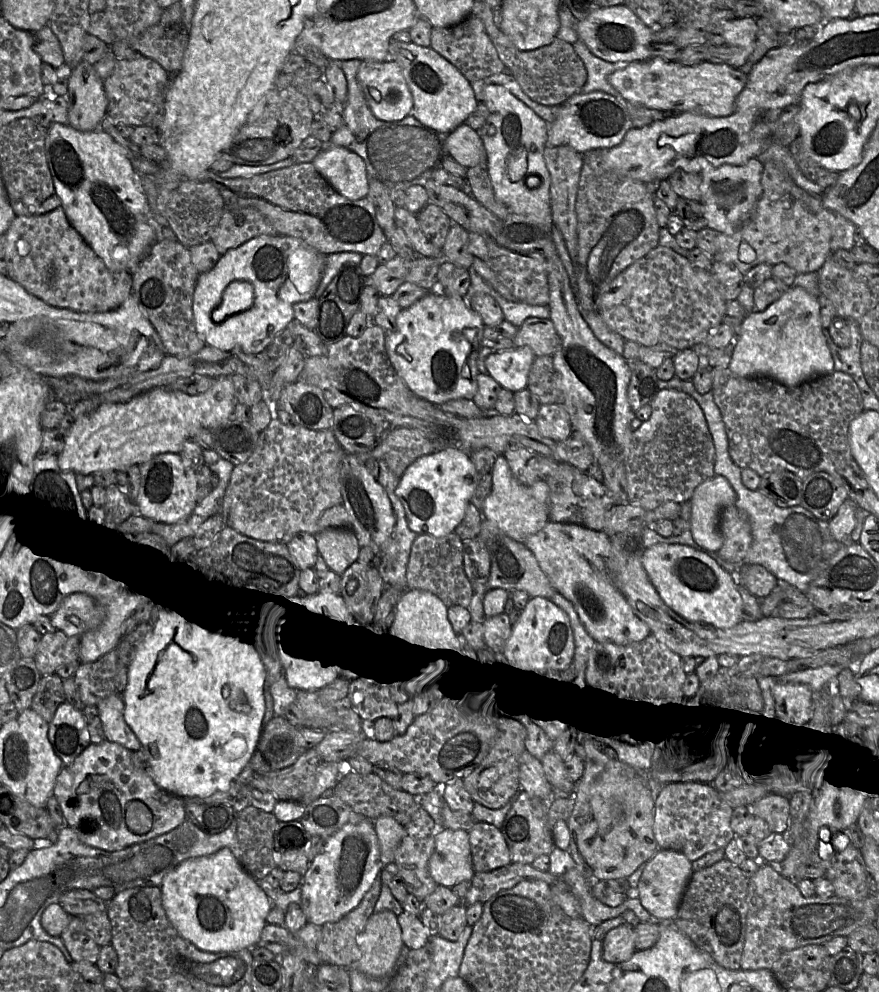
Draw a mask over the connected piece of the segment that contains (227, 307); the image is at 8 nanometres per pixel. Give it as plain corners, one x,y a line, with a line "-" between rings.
233,281
224,290
220,305
212,312
212,319
220,320
224,314
242,312
253,303
253,285
246,281

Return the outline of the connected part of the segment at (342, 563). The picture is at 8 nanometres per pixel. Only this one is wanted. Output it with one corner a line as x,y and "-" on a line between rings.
328,528
316,534
318,554
330,570
341,575
357,561
360,545
348,528

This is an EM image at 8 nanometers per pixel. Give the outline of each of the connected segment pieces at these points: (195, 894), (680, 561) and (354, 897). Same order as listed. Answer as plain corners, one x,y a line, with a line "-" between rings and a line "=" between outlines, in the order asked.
229,848
183,861
161,884
162,904
179,935
208,952
256,947
271,903
=
655,544
644,550
643,567
662,600
684,619
717,629
731,628
743,620
737,577
711,554
680,544
=
366,818
356,824
344,825
324,841
321,853
309,863
302,877
299,903
308,922
323,926
343,918
357,907
381,873
384,864
373,821

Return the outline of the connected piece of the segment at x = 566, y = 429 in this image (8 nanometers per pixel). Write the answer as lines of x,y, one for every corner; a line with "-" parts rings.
540,404
534,422
542,436
555,442
566,439
572,432
570,418
563,404

